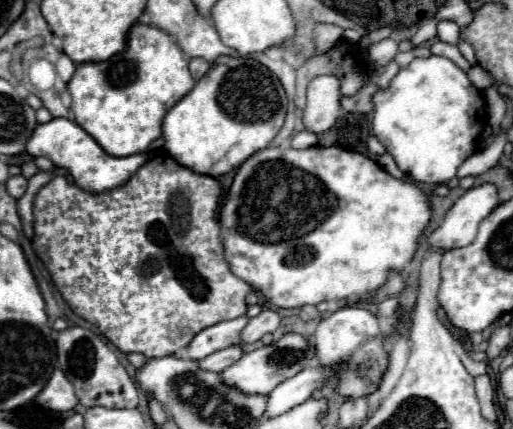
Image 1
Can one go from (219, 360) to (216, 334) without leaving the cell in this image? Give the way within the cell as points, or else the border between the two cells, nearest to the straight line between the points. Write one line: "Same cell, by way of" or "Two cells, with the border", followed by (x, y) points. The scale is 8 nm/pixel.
Two cells, with the border (197, 361), (211, 353), (215, 353), (215, 351), (240, 345)

